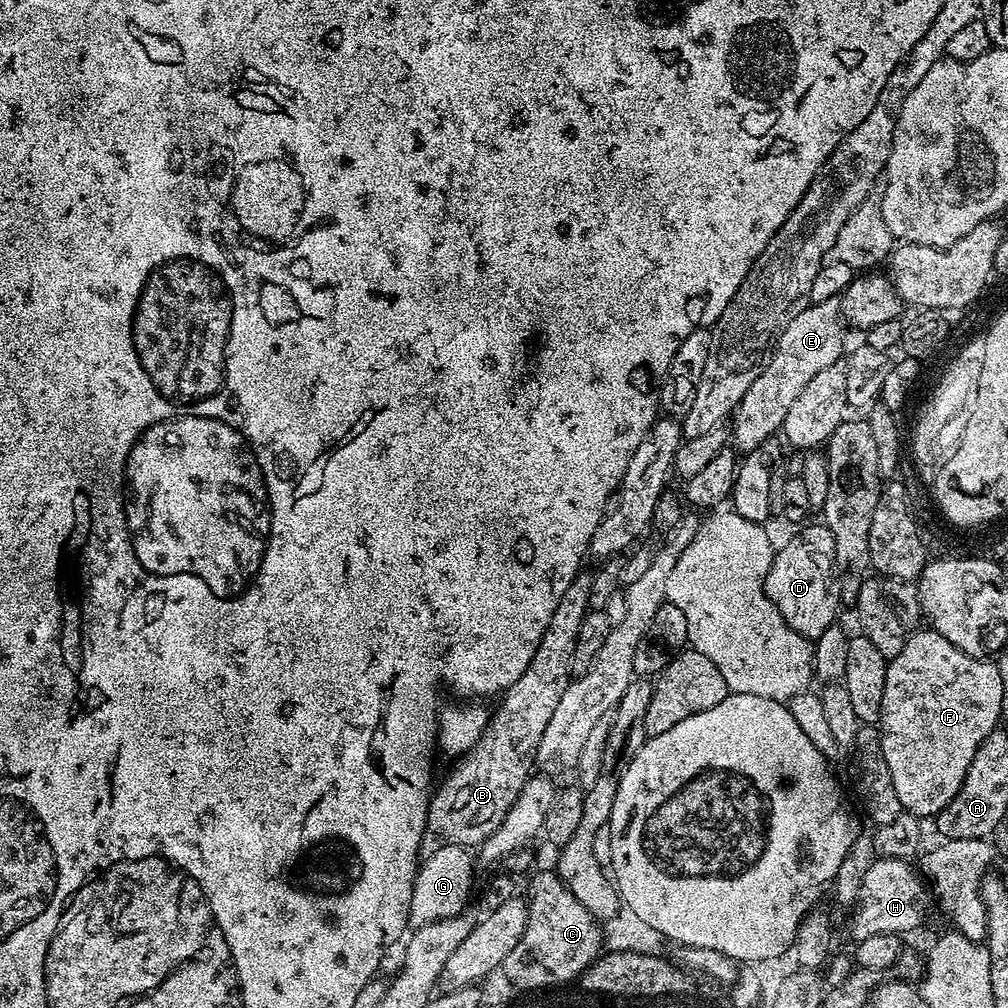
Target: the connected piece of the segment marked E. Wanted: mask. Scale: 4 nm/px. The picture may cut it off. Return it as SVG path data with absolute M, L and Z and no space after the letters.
M834 299L821 304L809 303L807 308L803 308L789 324L780 329L780 334L771 349L770 359L761 368L758 378L750 382L750 390L746 390L742 402L730 417L730 425L732 424L730 436L741 453L754 450L762 442L775 437L783 429L786 413L790 410L790 405L798 399L798 394L802 394L806 382L810 382L810 378L814 378L818 370L826 370L826 366L834 366L845 355L844 328L846 329L846 321L840 315L840 301Z

